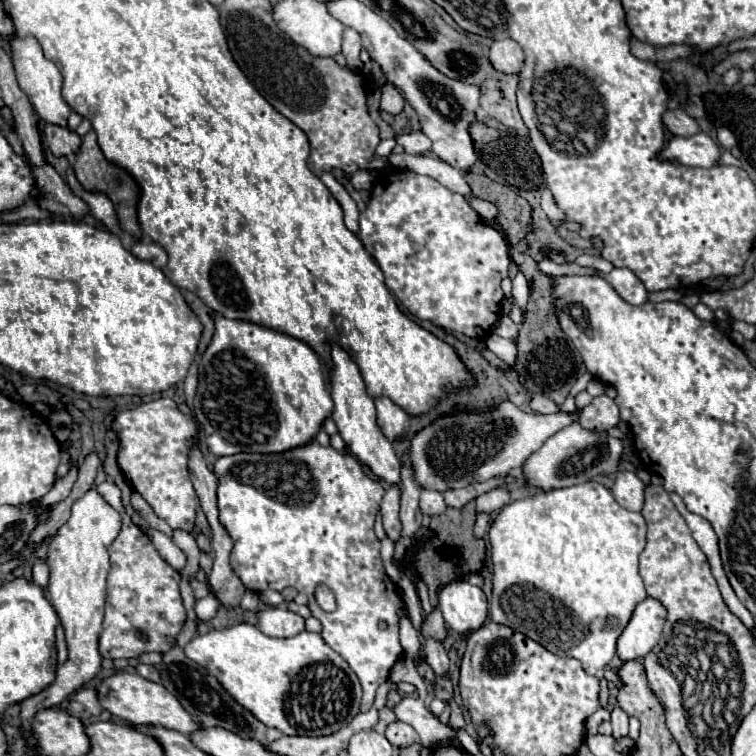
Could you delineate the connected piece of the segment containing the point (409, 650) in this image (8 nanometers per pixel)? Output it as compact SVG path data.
M401 618L399 622L399 638L401 638L401 646L405 650L405 654L409 658L413 658L415 664L419 664L421 658L421 642L419 642L419 632L411 626L409 618Z

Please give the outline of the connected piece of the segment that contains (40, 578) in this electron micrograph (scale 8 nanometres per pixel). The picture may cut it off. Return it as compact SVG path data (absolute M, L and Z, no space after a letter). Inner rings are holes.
M37 558L31 570L31 582L35 582L41 588L47 588L49 584L49 568L47 568L47 560L45 558Z

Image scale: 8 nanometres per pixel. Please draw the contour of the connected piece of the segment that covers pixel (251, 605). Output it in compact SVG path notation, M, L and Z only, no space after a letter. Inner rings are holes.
M246 590L245 595L240 602L240 606L244 610L251 610L256 612L258 610L259 603L259 595L251 590Z

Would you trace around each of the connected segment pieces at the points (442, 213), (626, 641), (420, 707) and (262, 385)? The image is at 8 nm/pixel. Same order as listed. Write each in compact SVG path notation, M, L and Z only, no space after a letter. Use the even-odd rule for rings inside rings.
M391 170L385 180L377 182L371 202L359 218L359 238L367 252L377 260L389 290L413 316L429 320L445 330L485 340L499 320L499 304L503 300L501 280L507 278L507 268L511 264L511 248L505 234L491 224L485 224L487 220L471 208L465 196L447 190L429 176L411 170ZM377 182L383 184L379 194Z
M645 598L637 604L627 628L617 640L617 654L621 660L633 660L633 658L645 658L645 654L651 652L651 648L659 642L663 622L665 622L667 610L659 600Z
M403 696L403 700L393 708L397 720L411 724L421 742L427 748L439 748L439 746L455 746L459 750L463 750L457 732L453 728L449 728L447 724L439 722L425 706L425 702L417 696Z
M211 312L215 332L211 344L201 354L199 388L193 404L193 416L201 424L207 446L215 456L231 456L239 452L283 452L307 444L321 430L325 418L331 416L333 400L329 396L325 366L317 352L289 334L265 328L247 320L229 320Z

